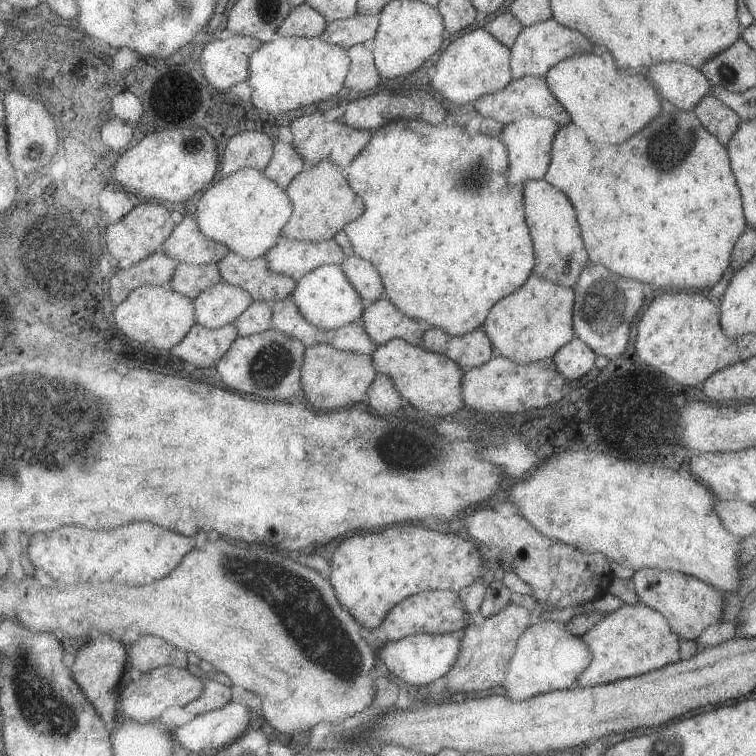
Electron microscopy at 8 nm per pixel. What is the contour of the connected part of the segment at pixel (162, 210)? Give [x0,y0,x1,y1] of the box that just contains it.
[107,201,176,265]

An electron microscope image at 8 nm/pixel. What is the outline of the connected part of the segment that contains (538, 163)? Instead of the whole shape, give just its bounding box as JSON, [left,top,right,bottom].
[499,117,557,180]

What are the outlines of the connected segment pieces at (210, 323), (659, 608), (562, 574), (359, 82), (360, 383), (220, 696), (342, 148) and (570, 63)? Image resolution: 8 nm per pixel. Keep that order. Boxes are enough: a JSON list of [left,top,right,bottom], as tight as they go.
[[194,280,255,330],[631,568,724,640],[464,505,613,614],[345,43,384,92],[302,344,379,411],[185,664,233,715],[290,107,375,171],[544,44,667,144]]

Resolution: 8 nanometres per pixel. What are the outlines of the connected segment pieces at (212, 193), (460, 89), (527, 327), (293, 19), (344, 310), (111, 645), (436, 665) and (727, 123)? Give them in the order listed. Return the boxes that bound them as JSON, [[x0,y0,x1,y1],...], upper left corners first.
[[192,168,294,259],[429,28,512,110],[483,274,574,364],[278,2,328,37],[292,265,365,330],[70,636,130,731],[380,634,461,687],[692,94,741,146]]

